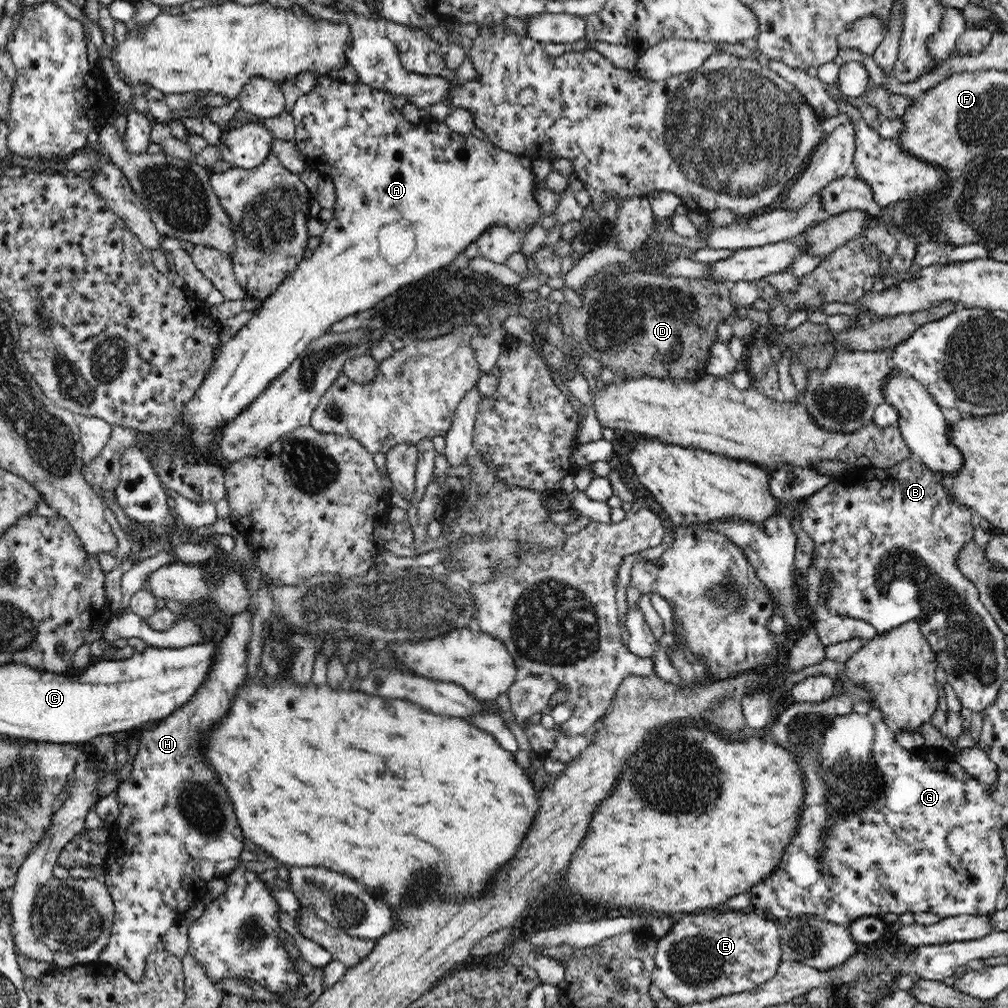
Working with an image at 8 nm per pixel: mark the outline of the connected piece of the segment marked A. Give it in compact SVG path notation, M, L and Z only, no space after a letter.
M326 76L318 77L314 88L310 92L306 94L298 93L298 98L291 111L296 126L295 143L298 150L303 152L306 165L310 164L312 170L316 170L321 176L332 179L336 192L336 203L333 209L334 218L328 222L324 234L320 237L321 242L313 251L312 256L302 260L294 273L290 274L289 278L284 279L280 286L265 299L261 309L229 342L221 345L221 350L214 358L206 378L196 390L194 396L190 398L190 402L186 402L184 412L180 412L182 413L182 422L190 424L190 428L194 430L192 440L188 440L188 446L192 444L190 450L196 456L204 458L210 452L210 440L214 438L214 428L222 428L222 426L225 428L230 421L237 417L237 414L240 414L244 409L248 409L250 404L265 391L265 388L305 352L310 342L314 342L314 340L330 332L334 322L338 322L338 320L342 320L350 314L373 308L380 300L387 299L391 294L405 287L406 284L411 284L443 267L449 266L462 254L461 252L468 244L476 242L478 238L485 234L486 230L493 229L494 226L506 226L511 232L521 233L524 230L530 230L535 223L539 223L542 207L538 205L538 200L536 200L536 194L538 194L537 180L535 180L532 170L534 158L529 158L528 155L514 154L513 151L502 150L488 139L478 139L471 133L458 134L450 130L447 124L436 124L436 121L428 122L428 126L422 126L422 130L418 130L418 126L412 126L410 121L404 120L400 109L392 103L392 99L393 96L389 93L374 89L360 80L354 83L344 83L336 77Z

